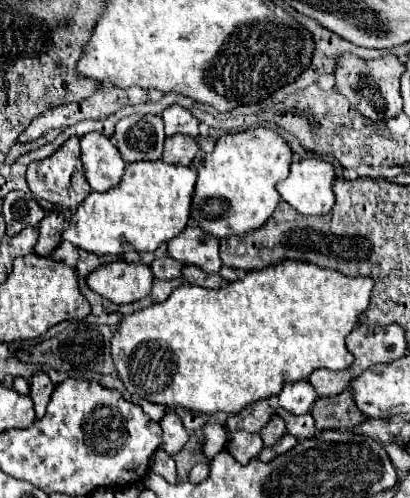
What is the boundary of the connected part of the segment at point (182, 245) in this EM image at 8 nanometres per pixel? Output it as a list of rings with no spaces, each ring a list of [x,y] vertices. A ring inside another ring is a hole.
[[[186,226],[182,234],[168,242],[168,254],[180,262],[196,264],[202,270],[216,274],[222,268],[218,244],[220,240],[216,236],[206,236],[200,228]]]

